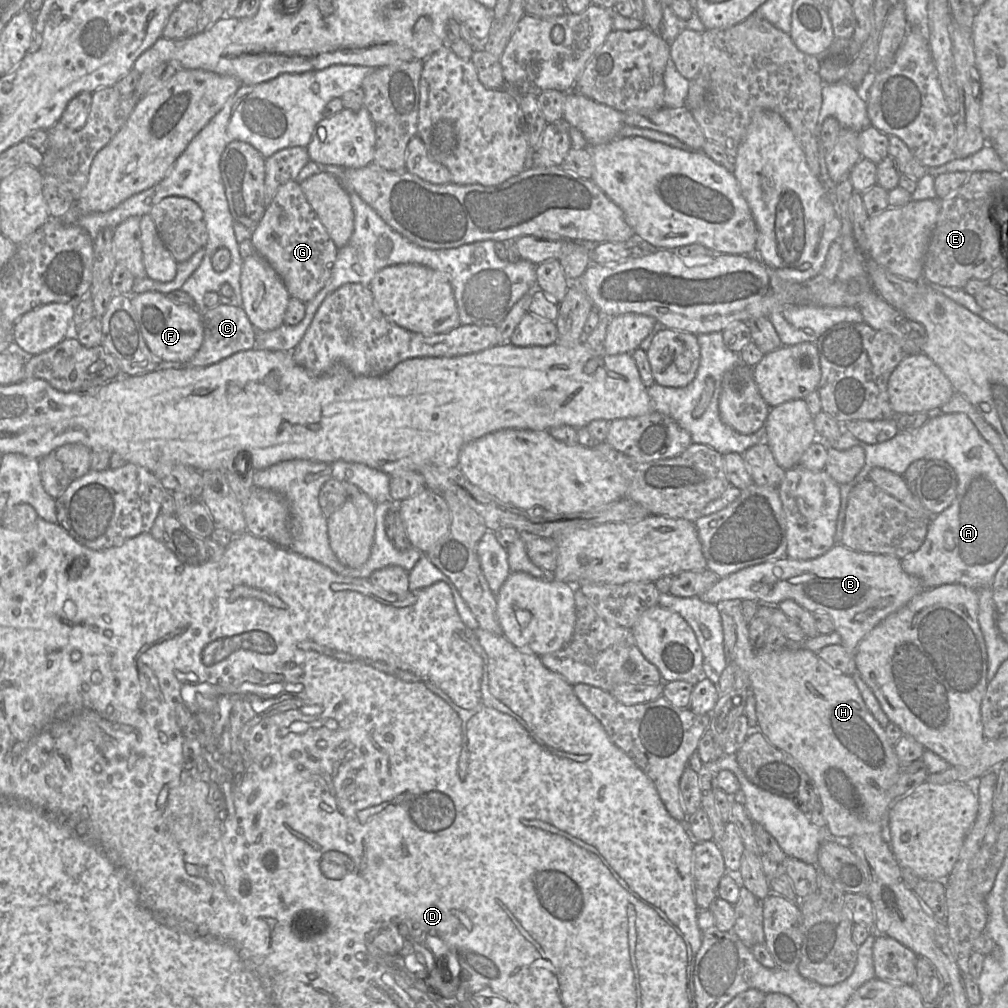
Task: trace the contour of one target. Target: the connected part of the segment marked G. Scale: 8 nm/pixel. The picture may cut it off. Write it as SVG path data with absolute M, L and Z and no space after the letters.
M287 181L278 188L262 219L251 232L250 240L255 252L279 275L290 297L306 304L330 279L338 248L296 181Z

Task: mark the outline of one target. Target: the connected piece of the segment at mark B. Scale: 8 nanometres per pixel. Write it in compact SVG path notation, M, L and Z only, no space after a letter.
M835 544L829 551L814 559L795 560L785 556L780 559L766 561L757 565L749 566L741 570L738 570L728 576L720 578L714 586L712 586L709 590L707 590L704 594L701 595L701 599L705 602L717 605L719 610L721 610L721 607L725 602L731 600L753 600L758 602L759 604L778 605L783 600L792 599L811 613L825 612L829 614L833 620L835 631L841 636L841 645L845 647L847 651L855 652L861 640L874 627L876 627L887 616L904 607L915 595L920 593L922 590L924 590L924 587L921 581L917 577L908 575L904 572L901 566L900 559L890 555L862 553L851 550L842 544Z

